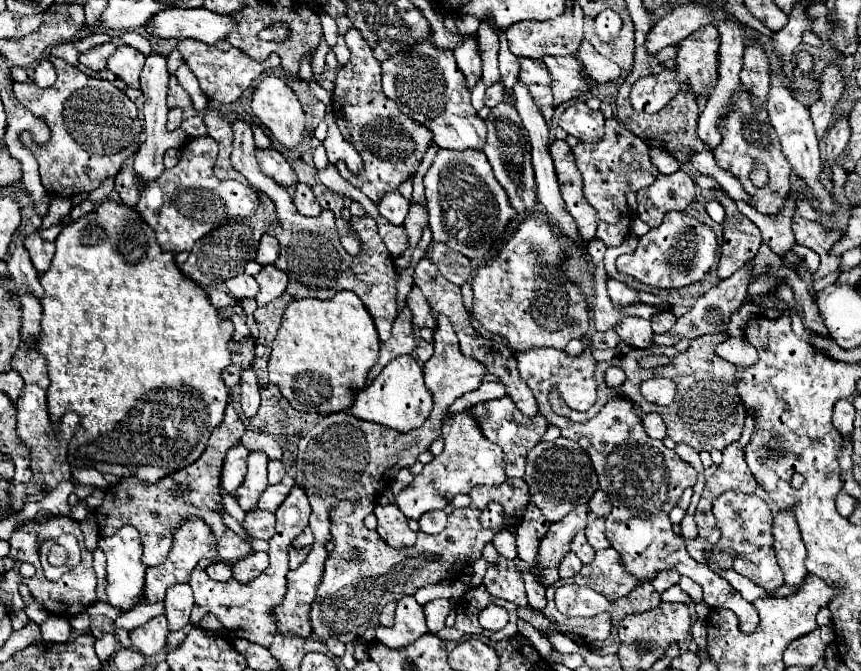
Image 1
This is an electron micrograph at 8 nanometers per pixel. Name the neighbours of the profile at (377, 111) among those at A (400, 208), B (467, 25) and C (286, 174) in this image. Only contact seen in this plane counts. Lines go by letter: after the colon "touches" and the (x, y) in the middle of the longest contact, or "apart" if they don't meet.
A: touches (386, 195)
B: apart
C: apart

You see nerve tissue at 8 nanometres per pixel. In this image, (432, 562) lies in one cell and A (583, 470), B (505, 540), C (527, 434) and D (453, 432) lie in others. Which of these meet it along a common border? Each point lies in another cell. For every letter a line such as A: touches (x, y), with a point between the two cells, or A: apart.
A: touches (527, 486)
B: touches (499, 532)
C: touches (514, 477)
D: touches (487, 484)

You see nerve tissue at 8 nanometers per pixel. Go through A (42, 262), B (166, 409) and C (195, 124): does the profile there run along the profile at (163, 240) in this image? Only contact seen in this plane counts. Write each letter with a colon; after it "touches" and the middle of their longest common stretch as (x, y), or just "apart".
A: apart
B: touches (153, 232)
C: touches (197, 136)

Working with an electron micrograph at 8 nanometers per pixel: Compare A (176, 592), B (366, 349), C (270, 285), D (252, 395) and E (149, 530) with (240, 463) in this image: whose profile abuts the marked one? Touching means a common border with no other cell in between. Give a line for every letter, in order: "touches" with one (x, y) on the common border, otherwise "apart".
A: apart
B: apart
C: apart
D: apart
E: touches (223, 464)

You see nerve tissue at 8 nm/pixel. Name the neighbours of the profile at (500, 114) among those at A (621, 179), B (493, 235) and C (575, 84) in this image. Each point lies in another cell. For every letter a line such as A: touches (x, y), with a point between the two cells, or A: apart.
A: apart
B: touches (499, 182)
C: apart

